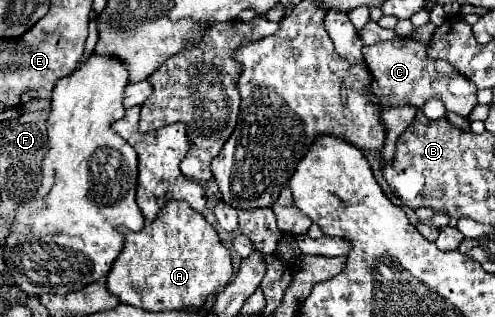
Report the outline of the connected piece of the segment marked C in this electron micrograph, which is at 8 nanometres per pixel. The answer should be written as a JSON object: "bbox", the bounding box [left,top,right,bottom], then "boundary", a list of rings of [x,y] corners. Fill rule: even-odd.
{"bbox":[362,38,476,116],"boundary":[[[394,38],[390,42],[380,42],[362,48],[364,62],[372,74],[372,94],[380,98],[382,106],[416,106],[422,108],[428,98],[438,98],[444,102],[446,110],[460,116],[468,116],[476,106],[476,86],[468,82],[456,68],[448,62],[432,60],[428,56],[428,46],[414,38]]]}

